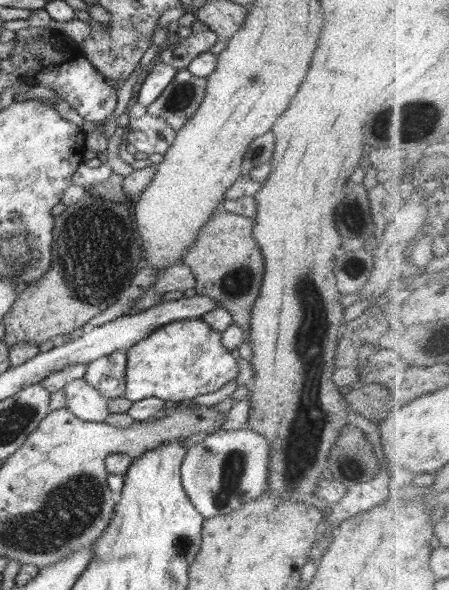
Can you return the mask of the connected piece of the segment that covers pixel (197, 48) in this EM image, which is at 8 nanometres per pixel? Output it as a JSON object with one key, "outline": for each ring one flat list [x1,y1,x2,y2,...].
{"outline":[[196,19,190,27,192,35,180,38,173,44,163,46,155,62,166,63,177,70,187,69,189,63,198,55,209,52,218,40,219,35]]}

